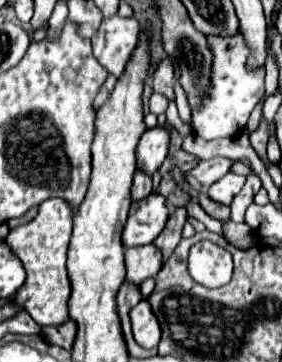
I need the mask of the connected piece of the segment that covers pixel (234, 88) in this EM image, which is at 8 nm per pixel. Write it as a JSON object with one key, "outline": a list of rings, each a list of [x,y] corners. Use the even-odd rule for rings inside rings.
{"outline":[[[241,34],[231,36],[231,38],[217,38],[217,36],[207,36],[209,46],[213,50],[213,76],[211,76],[211,94],[203,96],[203,108],[193,110],[193,130],[197,136],[205,140],[215,140],[223,136],[235,136],[239,134],[253,108],[265,94],[263,78],[265,72],[249,72],[245,62],[249,56],[249,48],[245,46],[245,40]]]}

